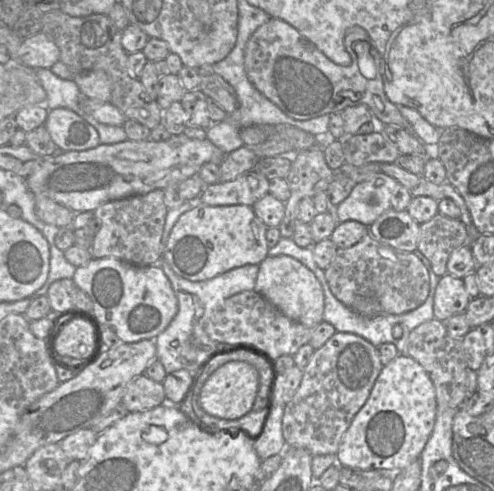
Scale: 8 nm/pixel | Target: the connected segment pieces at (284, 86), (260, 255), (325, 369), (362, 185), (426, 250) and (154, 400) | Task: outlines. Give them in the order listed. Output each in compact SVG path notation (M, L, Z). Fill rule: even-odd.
M270 18L257 28L246 44L245 72L249 81L260 93L293 119L310 120L325 114L341 113L347 107L364 104L374 115L376 123L394 124L411 131L409 121L400 113L397 104L393 103L385 93L381 76L381 58L372 41L354 40L348 37L347 32L344 37L344 45L351 57L351 63L347 66L332 62L289 23L281 19Z
M201 203L200 205L193 208L192 210L182 214L177 220L177 222L175 223L164 248L163 260L166 263L168 263L168 265L177 275L187 280L190 280L190 281L209 280L225 272L228 272L234 268L238 268L244 265L259 265L268 256L269 248L267 246L267 241L266 241L267 229L268 228L263 223L263 221L255 215L253 211L253 207L246 206L246 205L206 206Z
M336 331L322 347L314 351L303 369L303 377L297 391L285 405L282 434L286 447L305 449L312 456L335 455L352 419L367 401L383 366L378 348L369 341L357 334Z
M381 171L365 181L357 183L349 196L332 208L337 222L354 220L369 228L381 214L391 208L391 198L398 185L401 184L396 179Z
M437 213L429 221L420 224L417 249L429 260L439 277L447 274L447 262L451 253L468 243L468 227L460 219Z
M142 374L136 377L127 387L122 404L132 412L143 412L165 403L165 392L162 383L158 383Z

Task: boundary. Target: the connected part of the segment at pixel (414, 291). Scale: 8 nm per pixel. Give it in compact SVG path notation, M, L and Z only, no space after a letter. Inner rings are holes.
M370 233L349 248L338 248L324 273L332 294L350 309L356 309L356 303L359 301L376 300L381 306L381 313L400 315L421 306L430 291L429 273L413 252L404 252L381 244Z

